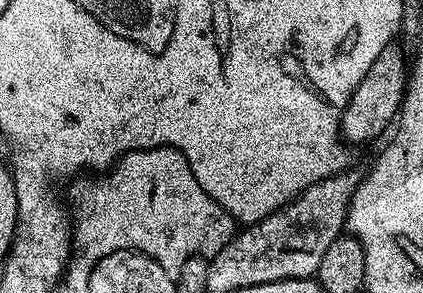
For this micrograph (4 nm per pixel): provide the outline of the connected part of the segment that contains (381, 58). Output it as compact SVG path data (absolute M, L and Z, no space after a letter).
M387 46L378 49L371 68L367 68L367 76L357 82L347 108L341 113L341 135L346 143L375 141L385 129L388 131L394 125L403 109L405 54L397 46Z

